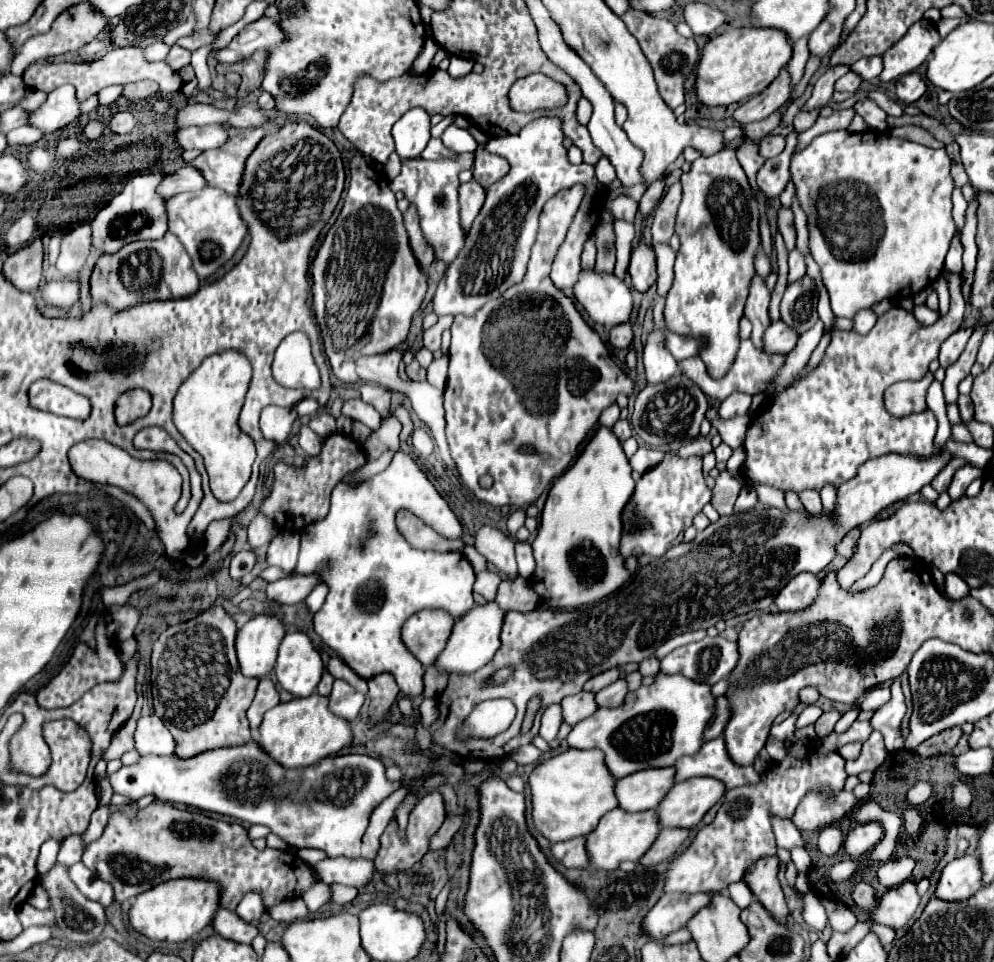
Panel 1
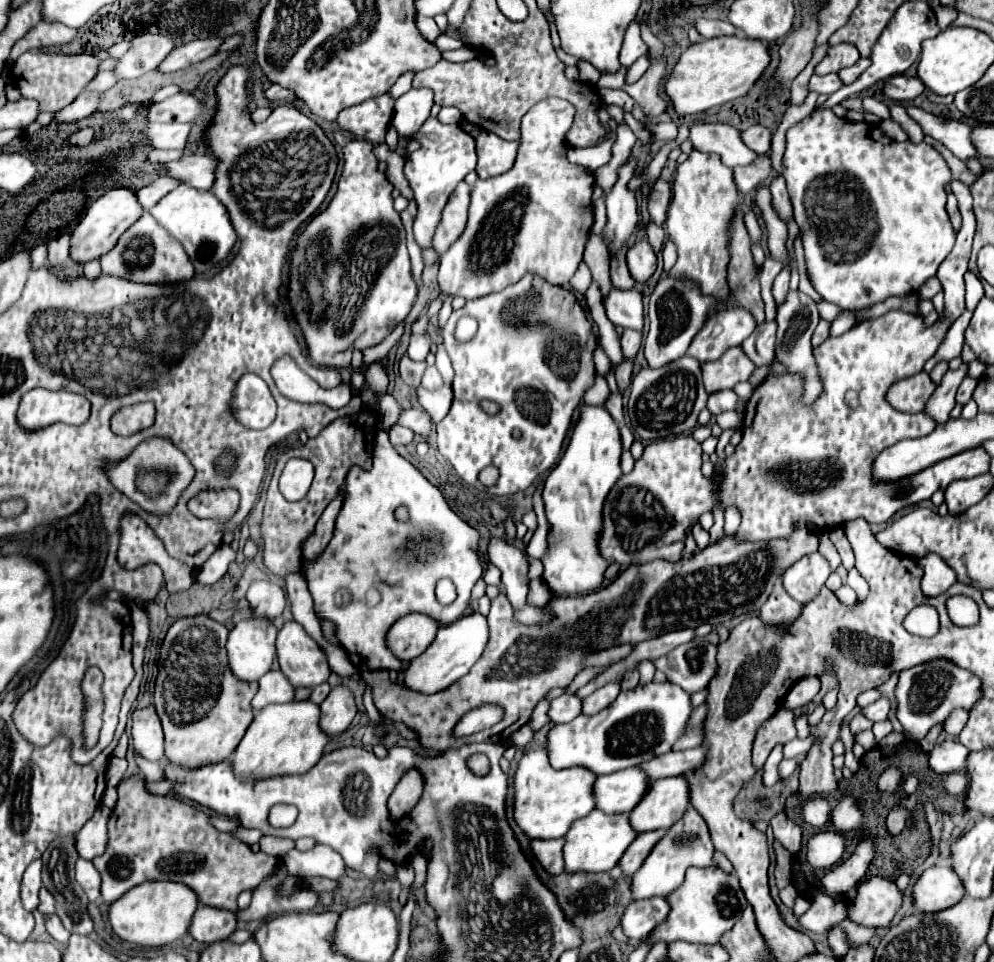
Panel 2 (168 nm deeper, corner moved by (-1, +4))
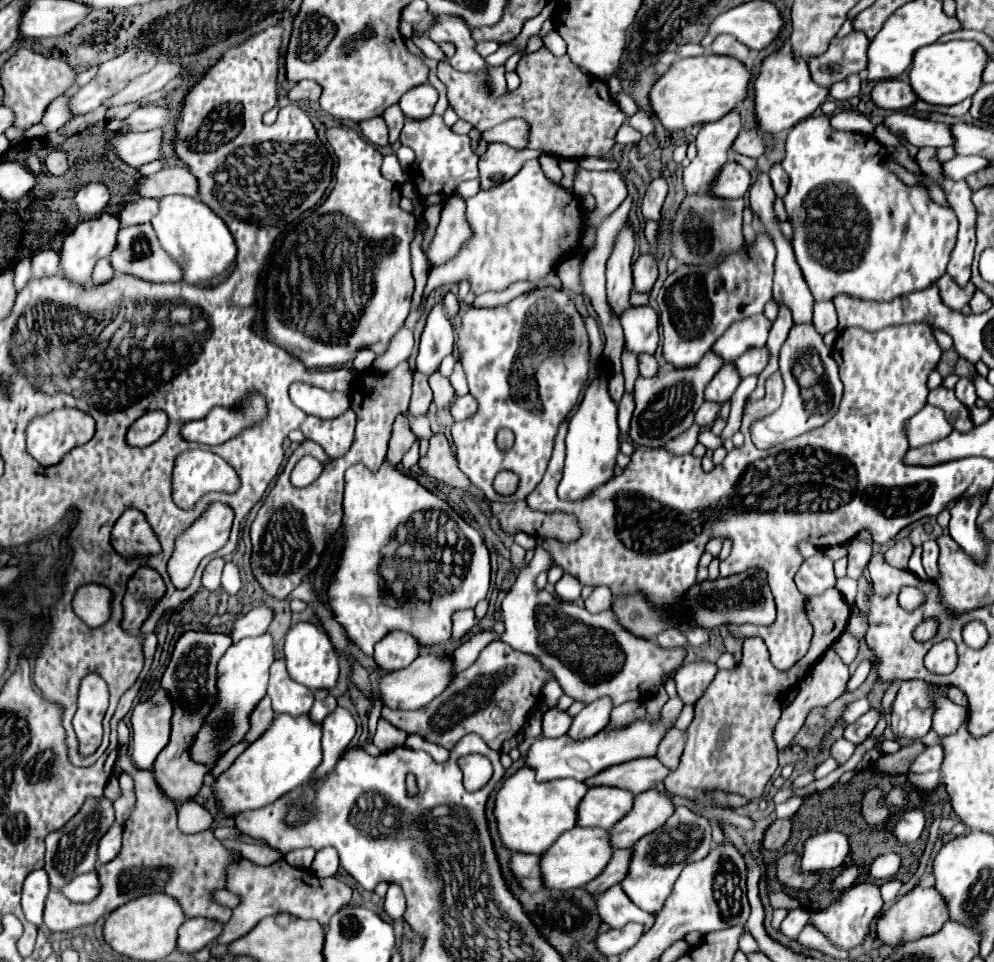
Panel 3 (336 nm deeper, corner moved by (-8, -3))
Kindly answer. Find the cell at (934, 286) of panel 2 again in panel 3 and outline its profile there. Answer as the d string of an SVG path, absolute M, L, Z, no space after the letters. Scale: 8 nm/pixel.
M944 273L944 277L940 277L938 287L940 287L942 301L944 301L948 307L956 309L956 311L960 311L960 309L972 299L972 295L974 295L974 291L976 291L976 287L974 287L970 281L968 281L968 285L964 285L964 287L956 285L956 283L952 281L952 277L948 277L948 273Z

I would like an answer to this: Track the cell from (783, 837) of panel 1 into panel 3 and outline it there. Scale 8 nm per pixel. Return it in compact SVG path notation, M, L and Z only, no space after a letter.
M640 757L640 761L628 761L628 765L614 765L612 769L604 769L600 777L592 777L592 781L584 781L588 787L608 785L618 789L628 789L630 793L642 793L652 787L654 781L662 781L670 771L656 761L654 757Z

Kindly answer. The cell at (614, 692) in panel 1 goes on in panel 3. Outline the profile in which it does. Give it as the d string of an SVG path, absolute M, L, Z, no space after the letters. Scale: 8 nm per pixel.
M602 697L594 703L586 705L572 719L568 735L576 737L576 739L584 739L584 737L592 737L592 733L600 733L600 729L604 729L604 725L608 725L610 711L612 711L612 701L608 697Z

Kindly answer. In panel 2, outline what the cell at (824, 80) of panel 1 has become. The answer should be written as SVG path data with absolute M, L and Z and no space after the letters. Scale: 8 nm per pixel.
M851 44L831 46L827 56L817 64L815 74L825 76L825 74L831 74L831 72L839 72L841 68L853 66L857 60L859 60L859 52L855 50L855 46L851 46Z

